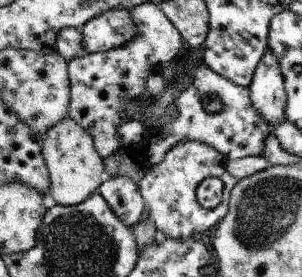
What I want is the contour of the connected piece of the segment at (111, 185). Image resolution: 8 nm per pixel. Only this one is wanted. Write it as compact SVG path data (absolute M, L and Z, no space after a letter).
M109 177L105 183L98 187L98 192L108 201L109 207L118 218L130 228L141 222L145 214L145 199L141 195L140 185L137 186L128 177Z

